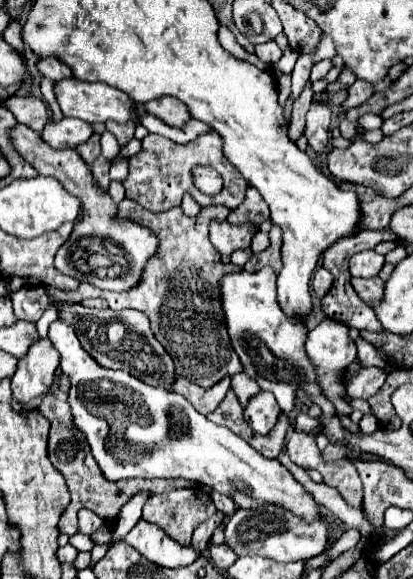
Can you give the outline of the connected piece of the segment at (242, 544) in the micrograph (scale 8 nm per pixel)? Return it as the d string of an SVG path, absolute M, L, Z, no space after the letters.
M265 504L265 508L259 510L239 508L225 526L225 544L237 556L255 556L265 550L265 558L271 558L275 562L297 562L315 558L325 552L329 546L329 534L321 518L309 522L285 510L283 506Z

